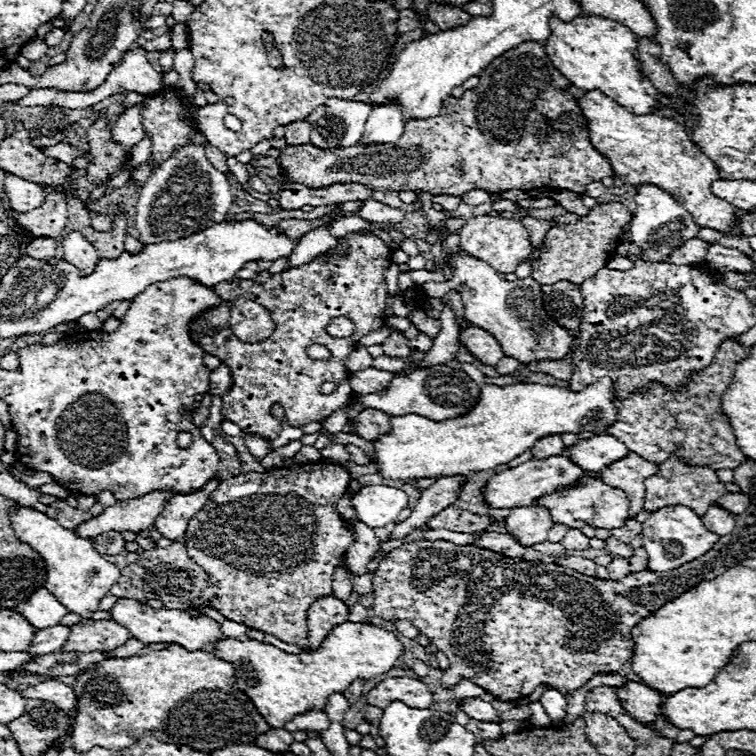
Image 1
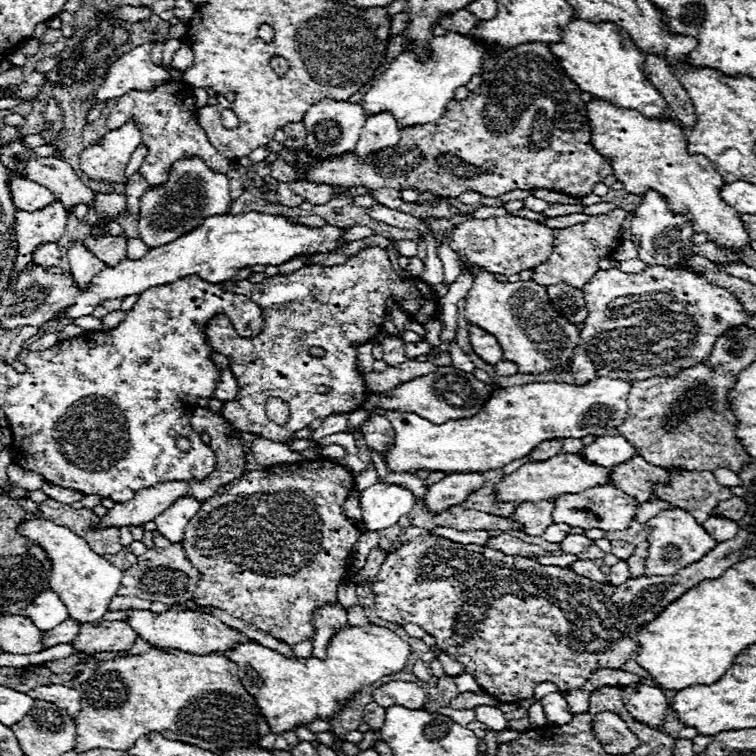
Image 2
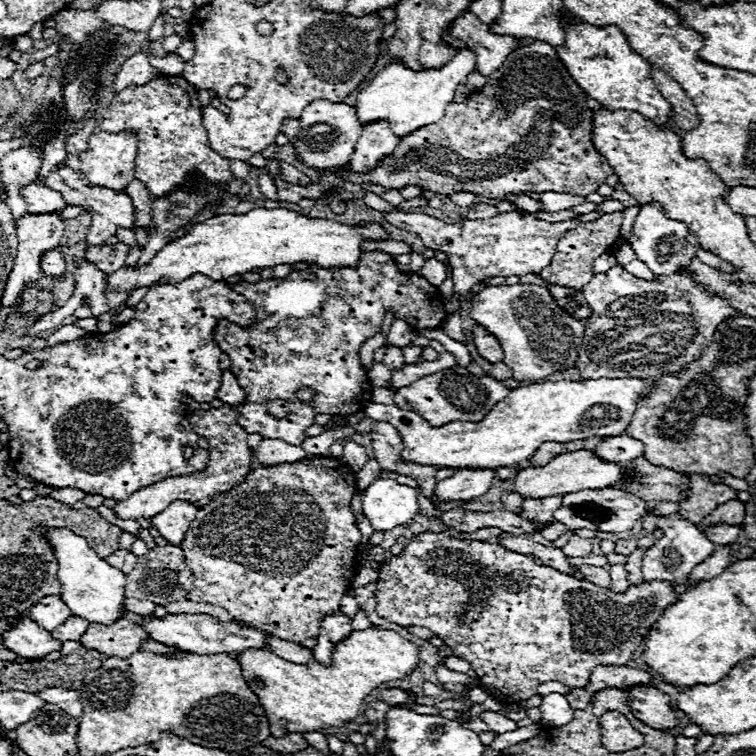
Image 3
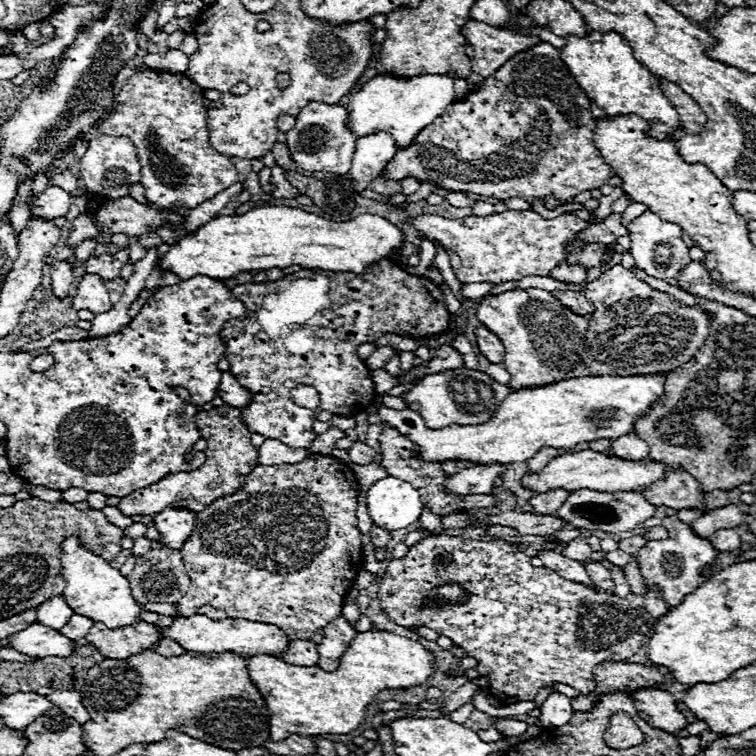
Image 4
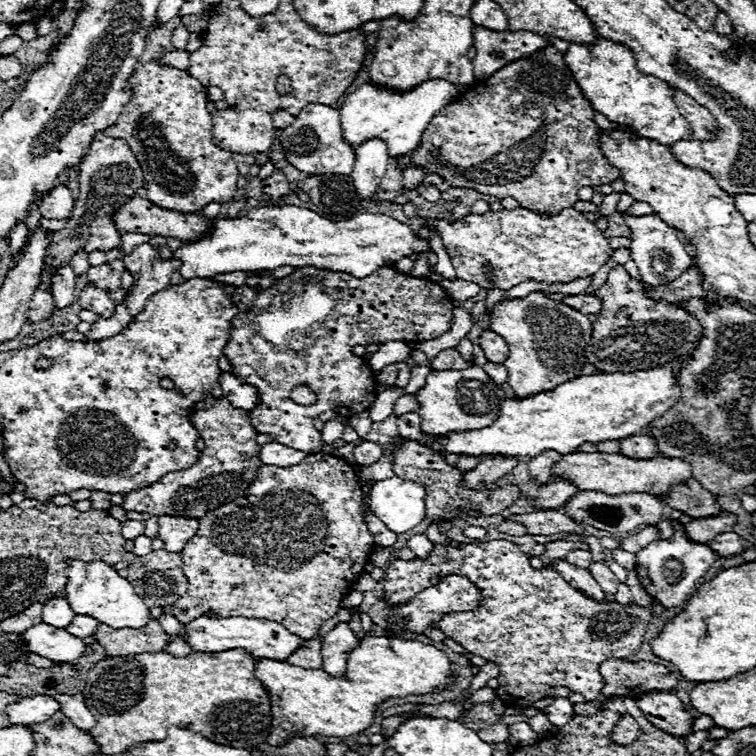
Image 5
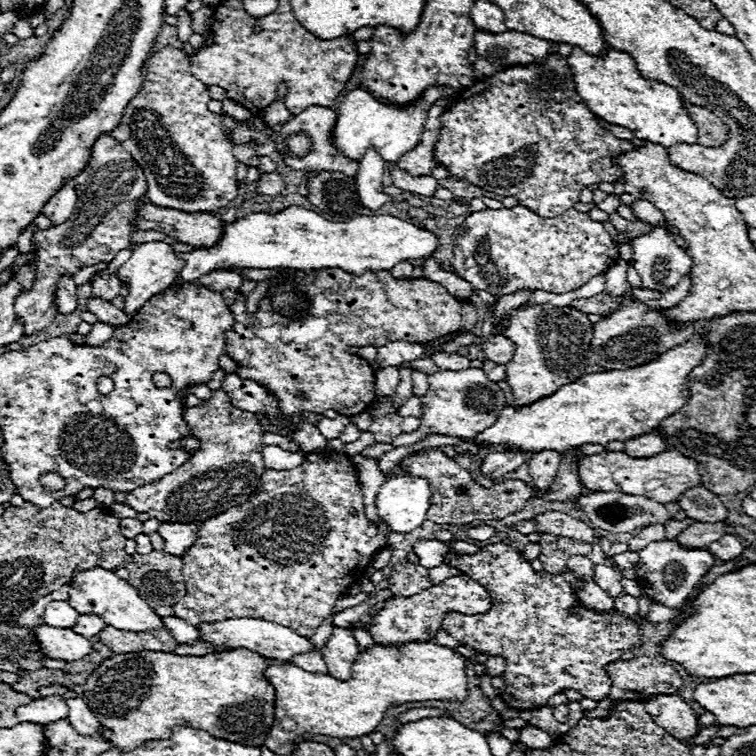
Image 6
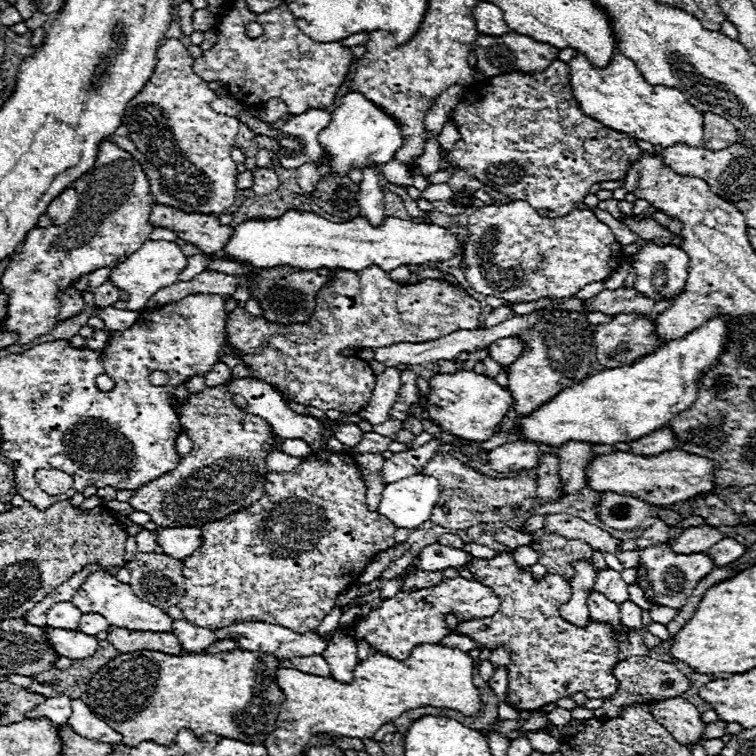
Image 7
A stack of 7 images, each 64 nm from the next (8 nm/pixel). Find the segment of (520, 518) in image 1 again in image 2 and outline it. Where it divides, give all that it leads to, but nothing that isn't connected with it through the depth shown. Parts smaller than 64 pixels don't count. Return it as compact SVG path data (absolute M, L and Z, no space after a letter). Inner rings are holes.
M542 500L536 504L520 504L514 514L512 520L518 520L518 524L524 526L524 534L526 536L542 536L542 532L552 524L552 510L554 504L550 500Z

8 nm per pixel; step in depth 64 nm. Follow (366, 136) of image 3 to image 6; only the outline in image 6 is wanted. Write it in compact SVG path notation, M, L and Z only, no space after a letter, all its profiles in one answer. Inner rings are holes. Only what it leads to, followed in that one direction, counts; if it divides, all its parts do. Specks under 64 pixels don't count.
M368 148L362 160L358 162L358 174L354 180L356 180L360 202L370 210L378 210L382 204L390 200L382 192L384 170L386 170L386 160L378 154L376 148Z

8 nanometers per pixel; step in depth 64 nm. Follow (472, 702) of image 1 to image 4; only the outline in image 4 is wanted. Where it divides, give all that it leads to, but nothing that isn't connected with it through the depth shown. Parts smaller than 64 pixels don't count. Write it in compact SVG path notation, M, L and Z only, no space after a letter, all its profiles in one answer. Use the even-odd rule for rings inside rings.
M496 720L494 728L502 732L502 736L516 736L516 734L522 734L528 728L528 724L520 720Z

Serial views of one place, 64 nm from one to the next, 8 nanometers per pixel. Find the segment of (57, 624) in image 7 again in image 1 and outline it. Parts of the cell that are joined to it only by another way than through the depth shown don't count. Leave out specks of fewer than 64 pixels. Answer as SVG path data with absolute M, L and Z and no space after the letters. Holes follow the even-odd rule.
M40 588L30 596L30 600L26 600L26 604L20 604L16 612L20 616L26 616L26 620L30 620L34 628L42 630L56 626L68 610L56 600L54 594L50 594L46 588Z

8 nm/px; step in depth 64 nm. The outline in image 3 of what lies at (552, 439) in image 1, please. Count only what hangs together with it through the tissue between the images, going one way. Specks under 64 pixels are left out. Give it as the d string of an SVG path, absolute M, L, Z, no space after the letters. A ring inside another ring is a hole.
M542 444L542 446L538 448L538 452L530 458L530 462L542 466L542 464L548 464L554 456L564 454L564 452L566 452L566 444Z

